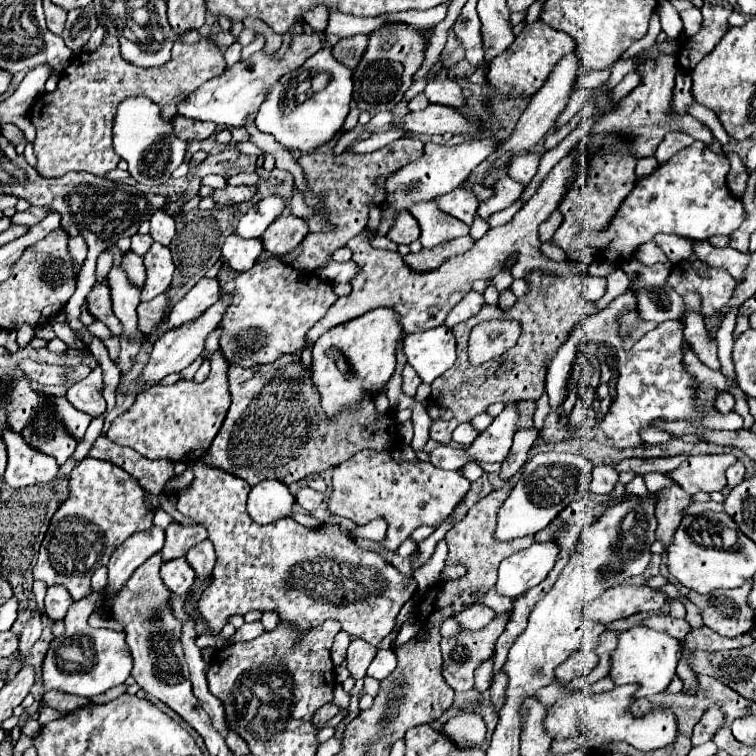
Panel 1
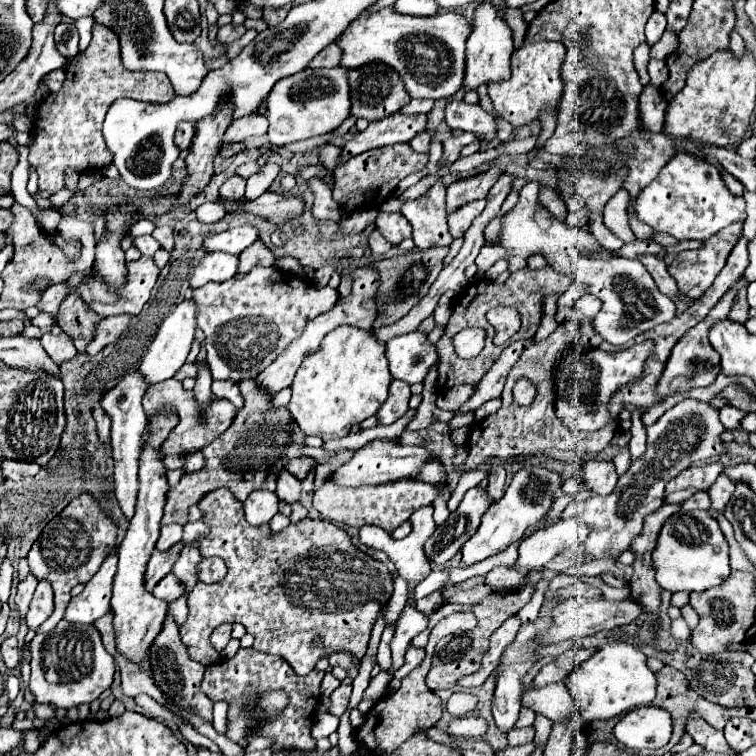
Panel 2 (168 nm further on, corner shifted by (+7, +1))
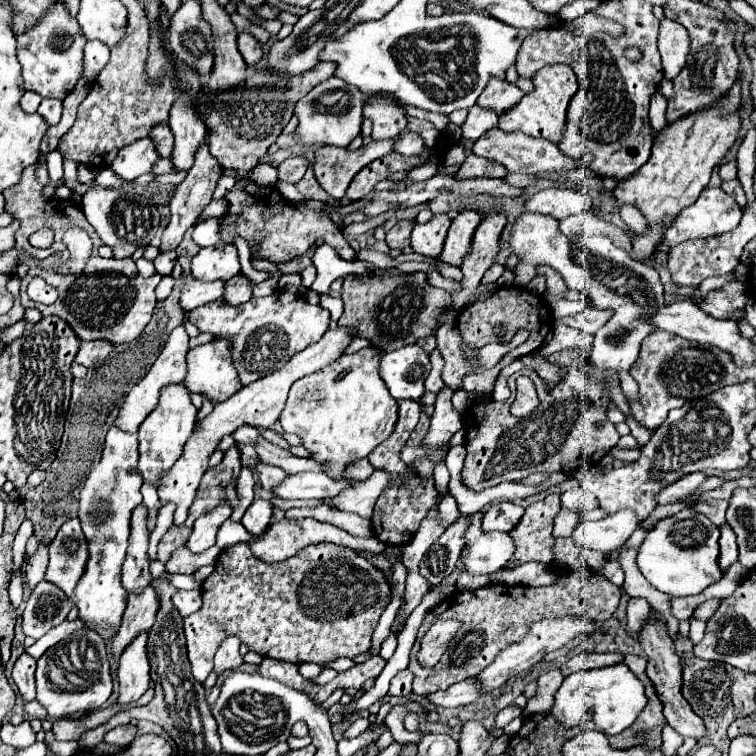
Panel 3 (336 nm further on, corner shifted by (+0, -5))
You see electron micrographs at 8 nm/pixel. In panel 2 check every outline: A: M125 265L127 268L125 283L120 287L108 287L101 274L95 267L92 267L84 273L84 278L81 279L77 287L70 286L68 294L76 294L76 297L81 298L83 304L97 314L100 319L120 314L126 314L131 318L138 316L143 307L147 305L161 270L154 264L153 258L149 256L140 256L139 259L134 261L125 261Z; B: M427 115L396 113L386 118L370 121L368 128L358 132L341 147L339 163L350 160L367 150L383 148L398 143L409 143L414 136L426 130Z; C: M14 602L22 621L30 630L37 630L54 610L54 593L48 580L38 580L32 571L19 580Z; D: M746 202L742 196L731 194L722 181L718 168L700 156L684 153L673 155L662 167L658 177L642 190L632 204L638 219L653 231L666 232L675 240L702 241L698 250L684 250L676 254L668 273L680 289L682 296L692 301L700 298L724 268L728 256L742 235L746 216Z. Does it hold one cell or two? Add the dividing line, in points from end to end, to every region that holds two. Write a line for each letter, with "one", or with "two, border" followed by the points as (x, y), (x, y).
A: one
B: one
C: two, border (39, 580), (30, 600), (22, 619)
D: two, border (743, 222), (733, 221), (702, 241)

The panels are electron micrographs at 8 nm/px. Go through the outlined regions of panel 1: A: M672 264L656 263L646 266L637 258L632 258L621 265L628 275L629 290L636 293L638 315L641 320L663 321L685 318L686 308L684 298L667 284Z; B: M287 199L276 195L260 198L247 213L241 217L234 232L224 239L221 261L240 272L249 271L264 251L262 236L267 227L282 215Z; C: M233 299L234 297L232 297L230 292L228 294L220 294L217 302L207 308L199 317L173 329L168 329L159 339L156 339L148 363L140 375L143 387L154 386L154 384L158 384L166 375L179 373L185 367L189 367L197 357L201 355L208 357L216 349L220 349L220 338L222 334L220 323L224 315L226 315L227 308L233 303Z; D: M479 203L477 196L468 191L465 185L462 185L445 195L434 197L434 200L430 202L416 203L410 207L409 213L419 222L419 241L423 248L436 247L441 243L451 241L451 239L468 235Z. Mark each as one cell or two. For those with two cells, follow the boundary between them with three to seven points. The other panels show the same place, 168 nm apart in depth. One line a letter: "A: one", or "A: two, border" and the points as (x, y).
A: one
B: two, border (233, 232), (247, 238), (261, 238)
C: two, border (219, 326), (205, 338), (203, 351), (205, 355)
D: two, border (434, 200), (433, 202), (441, 210), (459, 218), (469, 226)

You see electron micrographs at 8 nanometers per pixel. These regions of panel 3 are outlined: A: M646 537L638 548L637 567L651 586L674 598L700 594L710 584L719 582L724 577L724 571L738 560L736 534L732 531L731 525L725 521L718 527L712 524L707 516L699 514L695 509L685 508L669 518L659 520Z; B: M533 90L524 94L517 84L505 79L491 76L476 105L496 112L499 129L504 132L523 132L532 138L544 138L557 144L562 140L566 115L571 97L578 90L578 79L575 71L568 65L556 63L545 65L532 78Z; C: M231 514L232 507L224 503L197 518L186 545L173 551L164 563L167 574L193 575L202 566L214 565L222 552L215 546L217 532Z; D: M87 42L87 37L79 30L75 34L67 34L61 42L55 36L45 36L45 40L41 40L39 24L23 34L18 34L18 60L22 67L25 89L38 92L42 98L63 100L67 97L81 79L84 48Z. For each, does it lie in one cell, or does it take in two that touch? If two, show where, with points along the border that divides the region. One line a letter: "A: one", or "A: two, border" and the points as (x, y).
A: two, border (719, 527), (718, 565), (723, 571)
B: two, border (524, 94), (512, 107), (498, 115)
C: two, border (186, 545), (192, 552), (201, 552), (214, 545)
D: one

